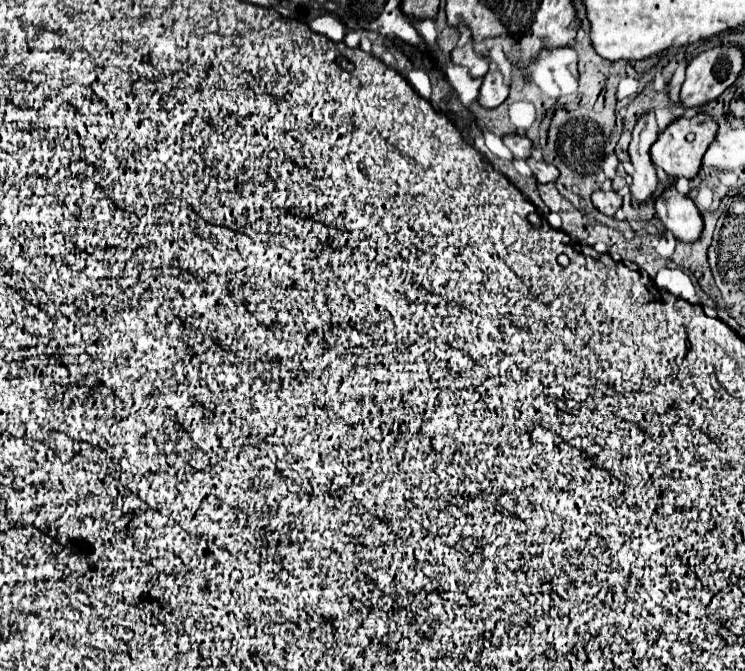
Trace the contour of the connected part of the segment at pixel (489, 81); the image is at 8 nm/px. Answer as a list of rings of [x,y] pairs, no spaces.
[[[499,70],[487,72],[487,76],[483,78],[483,86],[479,90],[479,104],[485,108],[497,108],[499,104],[505,102],[507,94],[509,86],[505,84],[501,72]]]

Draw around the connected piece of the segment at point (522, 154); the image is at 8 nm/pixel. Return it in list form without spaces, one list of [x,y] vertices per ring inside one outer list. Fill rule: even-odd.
[[[505,134],[503,144],[513,152],[513,158],[523,158],[523,160],[529,158],[531,148],[533,148],[531,140],[523,134]]]

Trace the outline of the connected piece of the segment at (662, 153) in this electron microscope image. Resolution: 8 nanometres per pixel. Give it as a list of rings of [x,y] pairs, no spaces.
[[[695,114],[693,118],[677,118],[675,122],[671,122],[661,134],[659,138],[655,140],[655,144],[651,146],[651,158],[657,166],[661,166],[671,178],[679,178],[679,176],[685,176],[685,178],[693,178],[697,176],[697,170],[701,166],[701,160],[703,160],[703,154],[705,150],[709,148],[709,144],[713,142],[715,134],[717,134],[717,122],[709,116],[709,114]]]

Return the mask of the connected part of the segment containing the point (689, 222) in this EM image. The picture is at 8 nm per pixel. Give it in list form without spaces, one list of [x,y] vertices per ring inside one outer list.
[[[675,186],[665,188],[661,196],[655,200],[657,216],[661,218],[663,226],[675,234],[677,240],[695,242],[703,232],[703,220],[689,196],[677,192]]]

